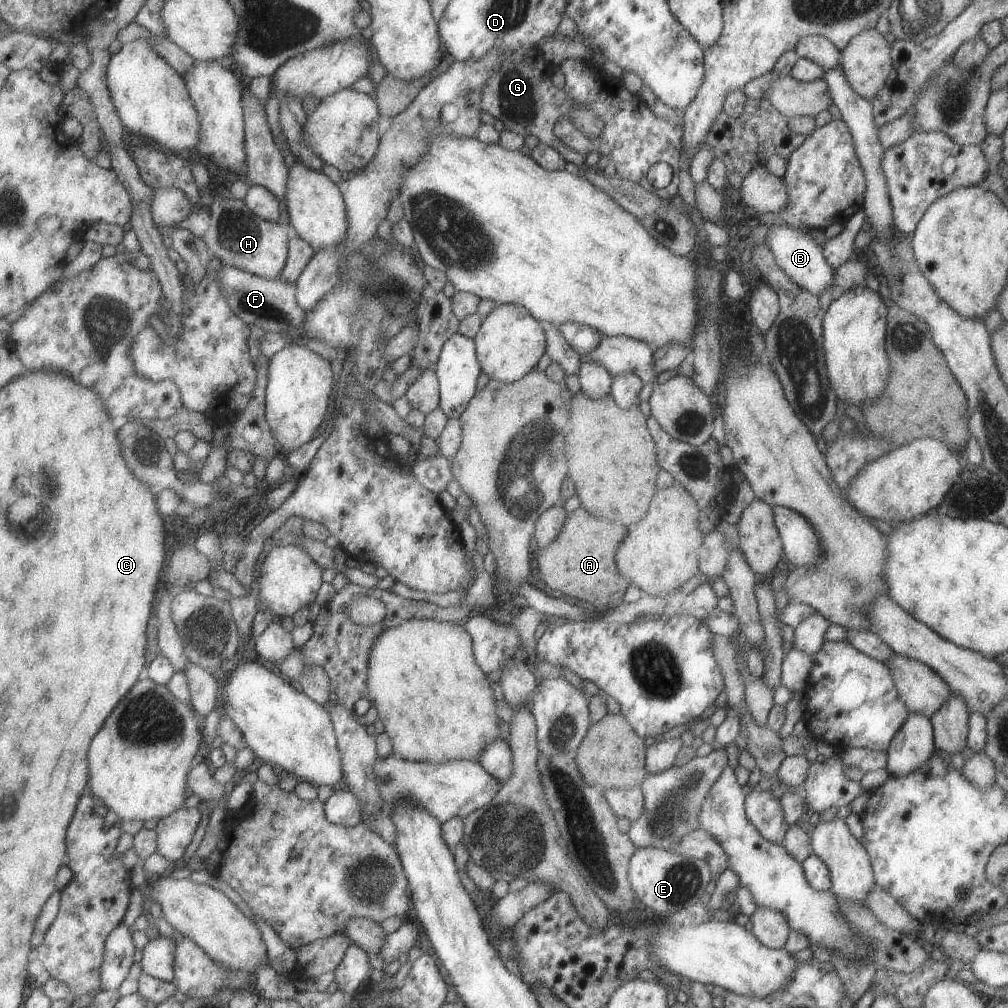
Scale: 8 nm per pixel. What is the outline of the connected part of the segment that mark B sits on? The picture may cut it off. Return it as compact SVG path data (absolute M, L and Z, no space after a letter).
M771 224L768 228L767 237L764 238L765 244L771 250L775 264L791 279L791 282L818 297L828 288L833 290L833 268L823 258L822 248L812 236L801 232L800 228L791 228L791 226Z

